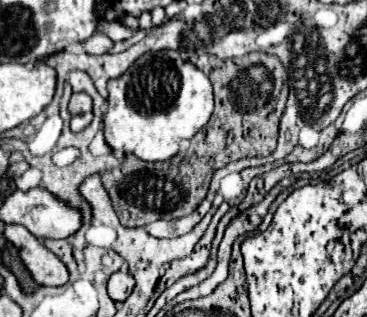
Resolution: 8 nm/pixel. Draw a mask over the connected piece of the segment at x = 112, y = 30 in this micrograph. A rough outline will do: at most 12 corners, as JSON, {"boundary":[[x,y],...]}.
{"boundary":[[98,21],[98,31],[112,41],[122,41],[134,35],[118,21]]}

